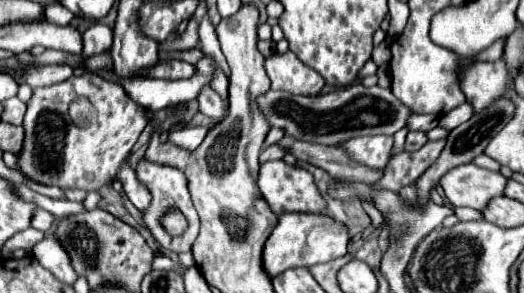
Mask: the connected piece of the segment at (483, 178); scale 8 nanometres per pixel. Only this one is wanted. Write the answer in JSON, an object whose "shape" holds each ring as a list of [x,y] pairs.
{"shape":[[[463,164],[441,178],[441,188],[453,206],[469,206],[483,212],[491,198],[503,196],[507,178],[501,172]]]}

